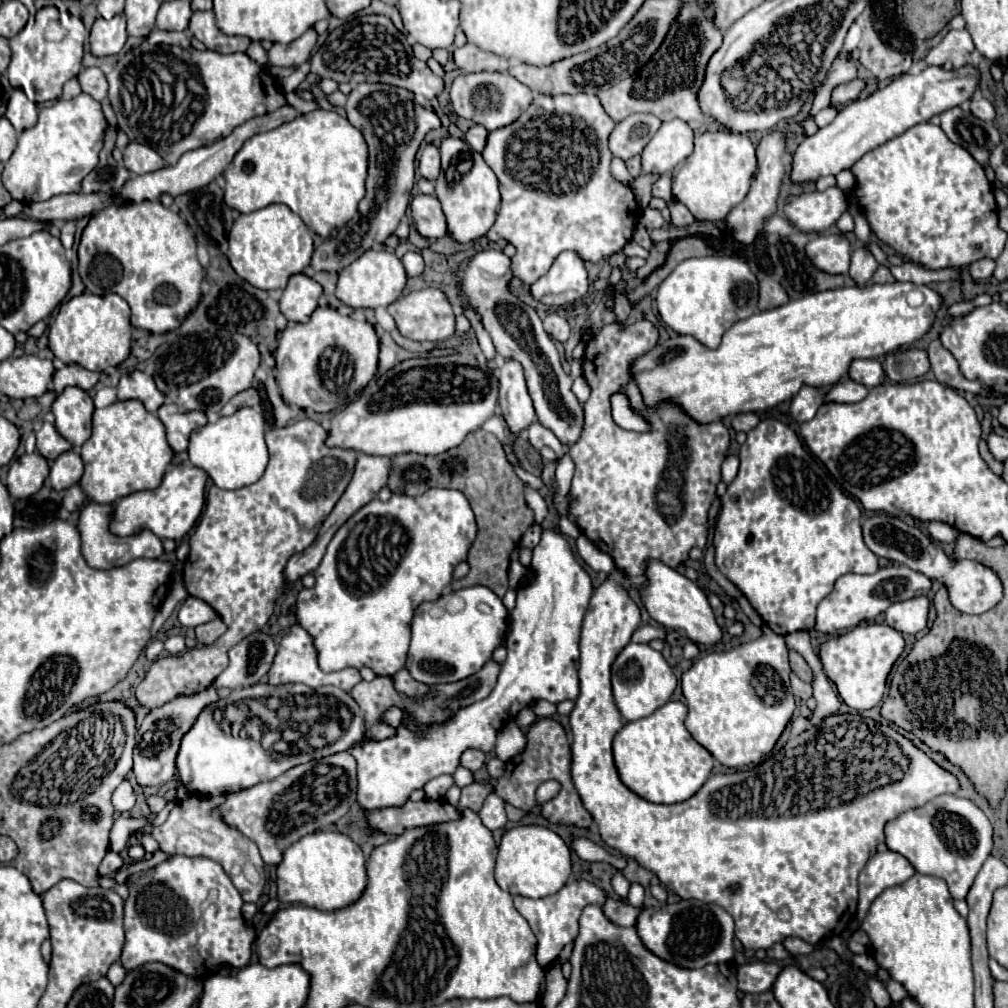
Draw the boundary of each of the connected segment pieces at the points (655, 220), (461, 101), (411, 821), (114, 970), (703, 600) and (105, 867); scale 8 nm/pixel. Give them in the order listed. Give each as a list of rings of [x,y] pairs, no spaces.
[[[642,209],[642,215],[640,215],[640,225],[644,225],[646,229],[652,229],[652,227],[662,227],[664,225],[664,219],[660,215],[660,211],[656,209]]]
[[[470,73],[454,79],[450,97],[452,97],[454,111],[460,117],[480,123],[488,131],[494,131],[514,123],[530,107],[534,95],[526,85],[522,85],[508,73]]]
[[[438,799],[438,801],[408,801],[400,809],[382,809],[368,813],[368,823],[378,827],[382,833],[394,833],[400,835],[404,829],[410,827],[426,827],[434,823],[446,823],[460,819],[460,811],[452,807],[448,801]]]
[[[114,963],[114,965],[110,967],[110,971],[108,971],[106,977],[110,979],[110,983],[112,983],[114,987],[118,987],[118,983],[122,983],[122,979],[126,977],[126,969],[124,969],[120,963]]]
[[[648,561],[646,577],[648,577],[648,587],[642,589],[642,599],[644,599],[644,605],[648,607],[648,613],[652,619],[656,619],[660,625],[664,625],[668,629],[674,629],[682,637],[692,639],[698,645],[710,647],[710,645],[716,645],[718,641],[722,641],[722,629],[716,623],[708,597],[696,583],[692,583],[680,571],[670,569],[668,565],[664,565],[660,561]]]
[[[108,851],[106,857],[104,857],[102,863],[100,863],[98,873],[100,873],[102,877],[106,877],[106,875],[114,875],[120,867],[122,867],[122,857],[120,857],[118,853],[114,853],[114,851]]]

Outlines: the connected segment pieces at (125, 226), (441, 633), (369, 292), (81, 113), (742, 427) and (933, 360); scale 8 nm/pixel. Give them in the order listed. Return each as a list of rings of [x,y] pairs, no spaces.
[[[160,201],[112,203],[100,213],[92,215],[78,247],[78,271],[82,283],[90,293],[116,293],[122,299],[126,299],[132,309],[130,323],[136,329],[146,329],[150,333],[176,331],[202,297],[200,283],[204,279],[204,269],[196,257],[196,239],[188,225],[180,219],[180,215],[166,209]]]
[[[468,587],[458,589],[450,597],[460,597],[464,603],[464,609],[450,609],[444,605],[444,597],[432,603],[422,603],[412,619],[412,641],[408,651],[406,667],[410,669],[410,675],[416,681],[428,683],[428,685],[440,685],[440,683],[454,683],[460,679],[466,679],[482,669],[486,661],[492,659],[492,651],[504,643],[504,635],[508,629],[508,609],[504,609],[502,599],[494,595],[488,587]]]
[[[366,251],[354,263],[350,263],[350,267],[344,267],[340,271],[336,297],[354,309],[376,309],[394,303],[402,295],[404,287],[406,287],[406,271],[402,261],[394,253]]]
[[[86,93],[70,101],[58,99],[50,105],[42,105],[38,123],[18,137],[12,157],[4,163],[2,183],[12,199],[30,205],[48,201],[60,193],[80,193],[82,179],[98,165],[106,125],[100,103]]]
[[[742,413],[742,415],[736,415],[732,419],[734,431],[744,431],[744,433],[748,433],[750,429],[754,429],[758,423],[760,423],[760,417],[756,413]]]
[[[934,339],[930,343],[930,347],[926,349],[932,371],[936,375],[936,379],[952,389],[962,389],[962,391],[970,391],[976,395],[988,395],[990,389],[982,383],[982,381],[968,381],[960,369],[958,369],[958,361],[954,359],[954,355],[942,347],[940,339]]]

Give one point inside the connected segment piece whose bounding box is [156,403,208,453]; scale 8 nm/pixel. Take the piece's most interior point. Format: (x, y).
(178, 425)

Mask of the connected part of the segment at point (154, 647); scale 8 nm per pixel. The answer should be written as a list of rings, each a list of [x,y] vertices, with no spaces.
[[[152,640],[146,647],[145,657],[149,661],[156,660],[164,650],[164,643],[160,640]]]

